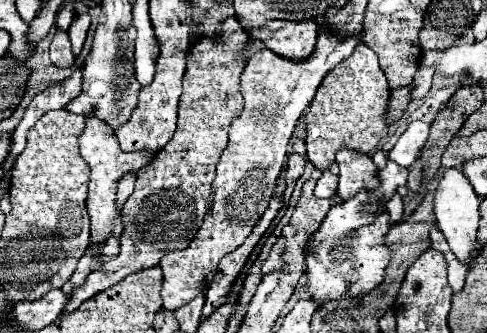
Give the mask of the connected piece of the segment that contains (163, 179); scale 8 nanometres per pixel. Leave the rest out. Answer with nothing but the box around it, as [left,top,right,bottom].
[64,16,248,314]

